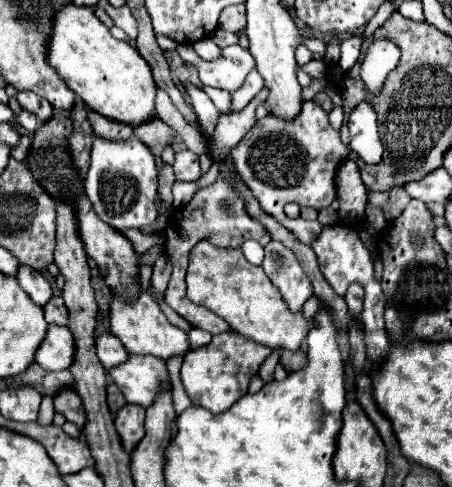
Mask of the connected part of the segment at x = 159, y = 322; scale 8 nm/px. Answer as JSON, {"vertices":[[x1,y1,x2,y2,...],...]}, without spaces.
{"vertices":[[143,264,139,271,139,284,143,288,141,296,133,304,125,304,125,302,119,300,119,296,113,296,111,312,109,312,111,332,123,342,123,346,129,350,129,354,141,354,141,356,149,354,149,356,161,358,165,362,173,356,185,356,191,350,189,338,183,330,169,324,169,320,161,312,159,304,149,296,149,292,147,292,149,280,151,280,151,266]]}

